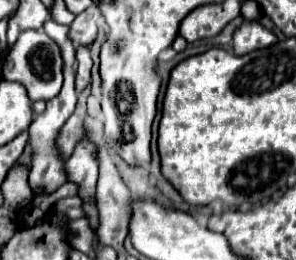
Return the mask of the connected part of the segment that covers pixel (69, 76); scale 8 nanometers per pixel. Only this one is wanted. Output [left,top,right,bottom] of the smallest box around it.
[30,19,78,193]

